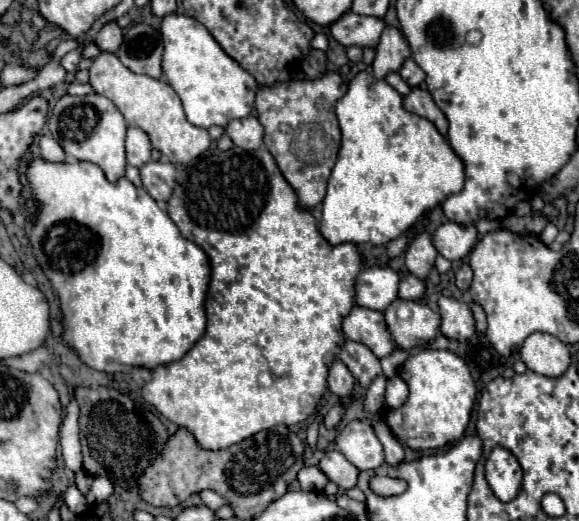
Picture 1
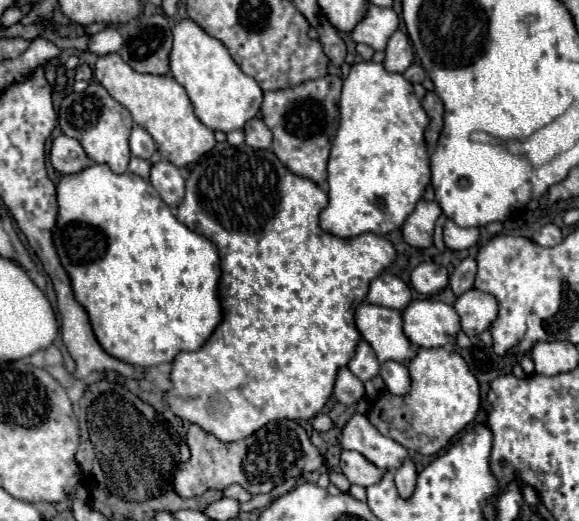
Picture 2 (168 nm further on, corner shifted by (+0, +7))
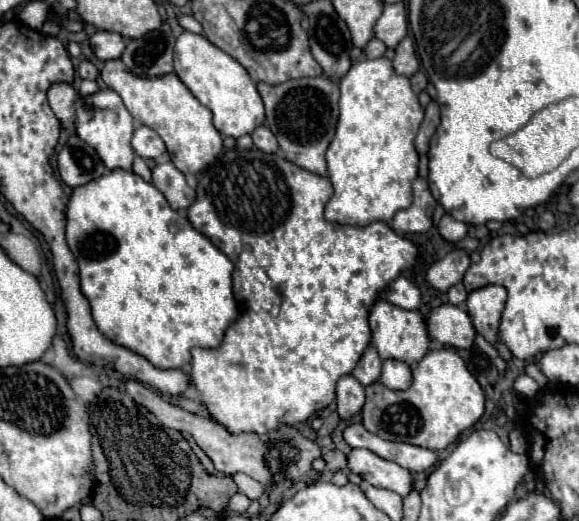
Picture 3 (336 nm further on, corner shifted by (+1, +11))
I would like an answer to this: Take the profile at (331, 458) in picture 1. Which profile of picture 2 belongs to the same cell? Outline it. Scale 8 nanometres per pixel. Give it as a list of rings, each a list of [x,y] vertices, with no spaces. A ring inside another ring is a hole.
[[[342,451],[340,465],[342,465],[342,473],[346,475],[346,479],[350,483],[356,483],[356,485],[362,485],[362,487],[380,483],[382,477],[384,477],[384,473],[386,473],[384,469],[372,465],[358,451]]]

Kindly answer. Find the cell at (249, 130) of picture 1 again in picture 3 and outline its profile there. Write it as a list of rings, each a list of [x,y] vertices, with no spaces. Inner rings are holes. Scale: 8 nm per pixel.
[[[259,125],[259,127],[251,133],[251,137],[253,137],[253,143],[255,143],[257,149],[261,149],[261,151],[265,151],[265,153],[279,153],[277,139],[275,139],[275,135],[267,129],[267,125]]]

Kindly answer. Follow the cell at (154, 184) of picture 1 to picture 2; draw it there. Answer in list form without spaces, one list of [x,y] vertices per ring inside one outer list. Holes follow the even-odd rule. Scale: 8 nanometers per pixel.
[[[158,161],[152,165],[150,183],[158,191],[164,203],[176,207],[184,199],[184,179],[176,165],[170,161]]]

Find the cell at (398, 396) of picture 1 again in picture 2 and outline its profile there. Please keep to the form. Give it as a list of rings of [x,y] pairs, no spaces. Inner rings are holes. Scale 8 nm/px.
[[[386,361],[380,365],[380,377],[386,383],[386,389],[392,395],[404,395],[410,389],[410,375],[406,363],[398,361]]]

